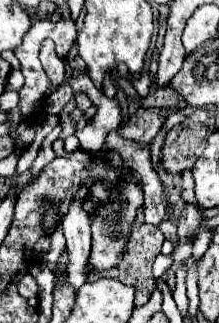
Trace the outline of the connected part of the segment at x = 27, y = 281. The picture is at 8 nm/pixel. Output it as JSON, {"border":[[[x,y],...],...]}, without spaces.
{"border":[[[24,275],[24,277],[20,279],[18,287],[20,287],[20,295],[26,297],[26,299],[38,295],[38,283],[36,283],[36,279],[34,279],[32,275]]]}

